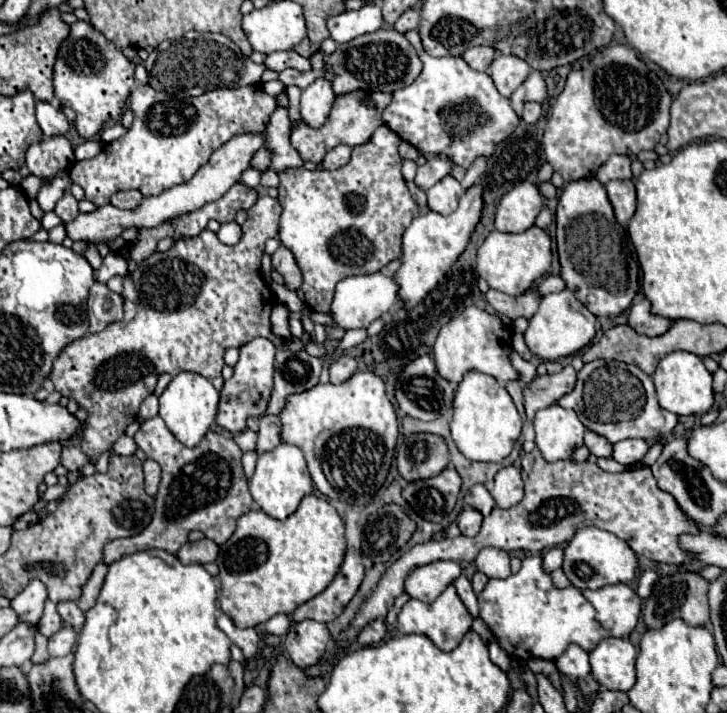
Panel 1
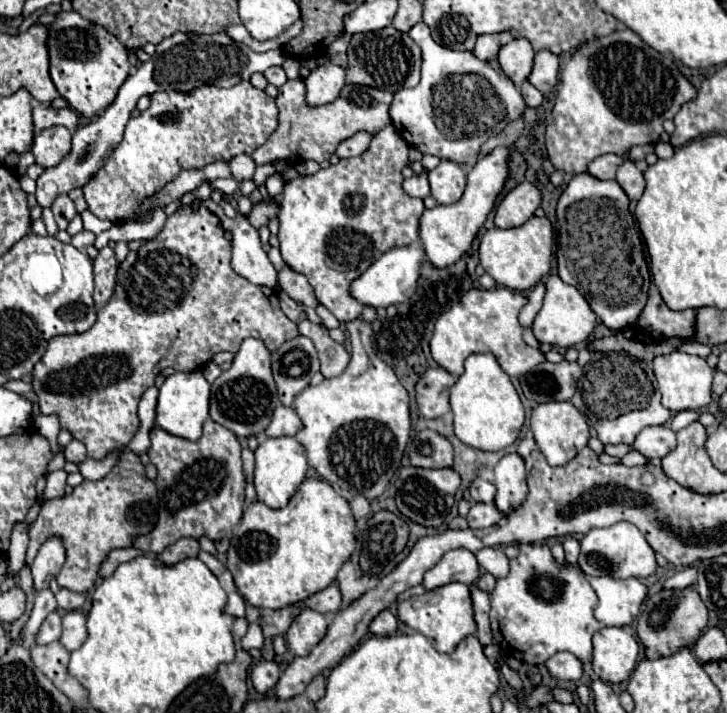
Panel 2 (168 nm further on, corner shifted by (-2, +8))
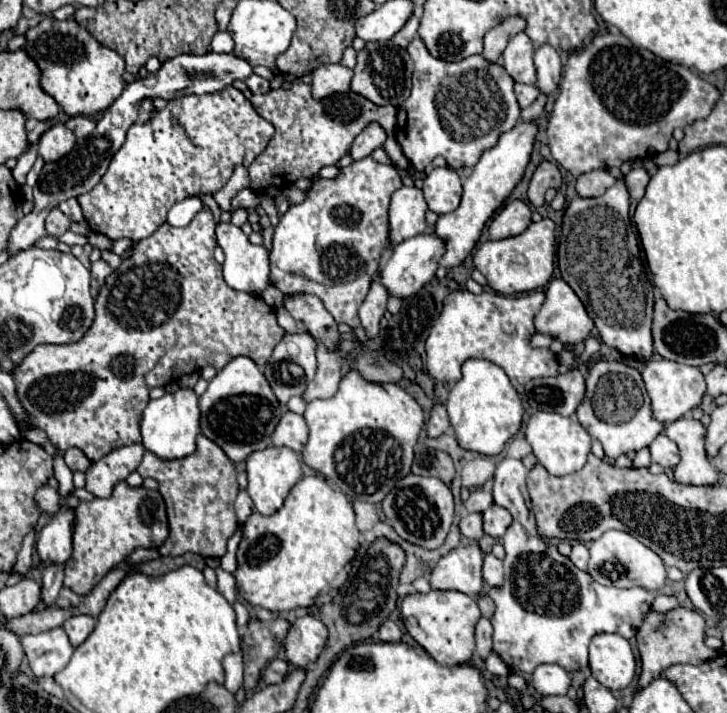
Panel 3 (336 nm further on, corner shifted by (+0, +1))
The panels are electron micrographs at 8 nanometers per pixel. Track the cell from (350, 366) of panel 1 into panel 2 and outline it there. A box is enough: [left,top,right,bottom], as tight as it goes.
[299,320,349,378]

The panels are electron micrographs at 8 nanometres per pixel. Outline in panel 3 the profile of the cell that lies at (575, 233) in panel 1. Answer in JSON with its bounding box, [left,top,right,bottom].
[559,179,653,361]

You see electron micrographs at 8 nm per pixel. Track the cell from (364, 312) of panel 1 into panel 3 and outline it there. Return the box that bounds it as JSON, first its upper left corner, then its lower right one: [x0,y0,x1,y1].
[379,233,445,299]

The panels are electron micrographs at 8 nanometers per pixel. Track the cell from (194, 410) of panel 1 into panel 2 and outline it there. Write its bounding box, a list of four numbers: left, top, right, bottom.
[155,372,209,440]

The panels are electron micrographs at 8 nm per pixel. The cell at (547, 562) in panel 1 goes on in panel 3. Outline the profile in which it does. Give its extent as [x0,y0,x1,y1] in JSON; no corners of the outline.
[569,543,589,569]

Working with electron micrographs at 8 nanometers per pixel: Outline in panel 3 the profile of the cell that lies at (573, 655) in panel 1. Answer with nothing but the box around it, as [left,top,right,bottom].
[533,663,571,695]

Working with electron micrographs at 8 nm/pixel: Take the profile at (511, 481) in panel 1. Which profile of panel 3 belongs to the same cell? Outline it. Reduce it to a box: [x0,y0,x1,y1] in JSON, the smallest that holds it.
[489,457,597,673]

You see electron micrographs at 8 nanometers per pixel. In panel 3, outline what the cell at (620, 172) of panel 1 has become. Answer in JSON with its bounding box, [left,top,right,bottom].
[575,169,617,197]

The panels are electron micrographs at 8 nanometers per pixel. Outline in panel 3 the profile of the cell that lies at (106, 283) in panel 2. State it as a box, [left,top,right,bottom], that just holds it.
[91,261,113,291]

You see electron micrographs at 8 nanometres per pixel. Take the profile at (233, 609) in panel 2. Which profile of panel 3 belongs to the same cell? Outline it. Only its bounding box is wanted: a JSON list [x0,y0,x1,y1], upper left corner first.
[217,567,237,605]

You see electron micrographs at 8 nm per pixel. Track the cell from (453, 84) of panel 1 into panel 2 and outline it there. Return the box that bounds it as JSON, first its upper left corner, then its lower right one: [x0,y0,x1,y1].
[389,22,527,166]

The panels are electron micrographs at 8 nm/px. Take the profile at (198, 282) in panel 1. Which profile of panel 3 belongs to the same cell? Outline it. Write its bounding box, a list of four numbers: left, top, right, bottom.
[13,207,287,461]

